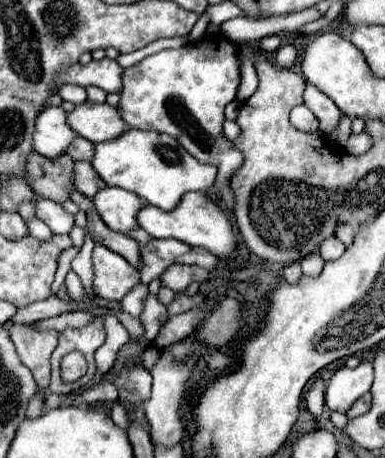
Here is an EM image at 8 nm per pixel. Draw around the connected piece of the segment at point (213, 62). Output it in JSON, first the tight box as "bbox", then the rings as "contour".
{"bbox":[119,32,241,210],"contour":[[[221,32],[215,34],[205,34],[197,42],[189,42],[177,50],[163,50],[159,54],[147,56],[139,64],[127,68],[123,72],[123,90],[121,90],[121,102],[119,102],[119,112],[121,118],[131,126],[131,128],[141,128],[141,130],[157,130],[165,132],[173,138],[179,140],[179,144],[197,160],[213,164],[219,174],[217,174],[217,184],[213,186],[213,194],[221,198],[221,202],[233,210],[233,192],[229,188],[229,180],[233,172],[241,166],[241,152],[233,146],[231,140],[225,138],[223,134],[223,122],[225,122],[225,106],[235,100],[237,88],[239,88],[239,48],[225,38]]]}

